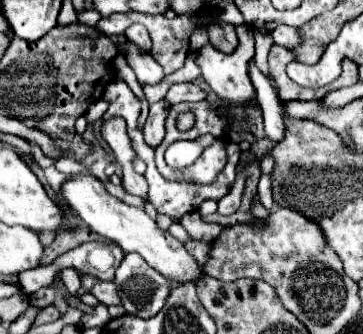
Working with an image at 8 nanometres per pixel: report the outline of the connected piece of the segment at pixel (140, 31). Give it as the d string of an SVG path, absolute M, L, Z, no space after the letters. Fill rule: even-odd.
M132 24L124 34L126 34L128 40L136 42L144 50L150 50L150 36L148 36L148 30L142 24Z

